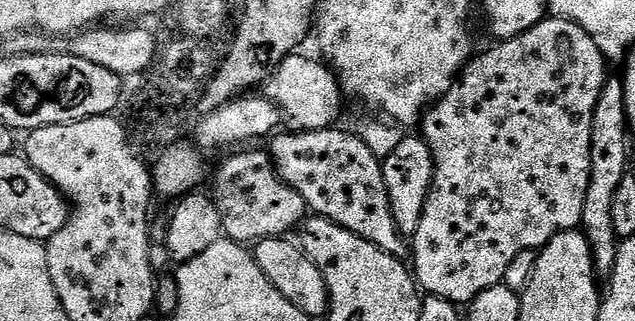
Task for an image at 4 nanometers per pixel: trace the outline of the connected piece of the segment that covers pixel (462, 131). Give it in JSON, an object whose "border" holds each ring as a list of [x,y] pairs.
{"border":[[[548,16],[531,30],[526,30],[515,38],[500,41],[492,50],[481,54],[472,57],[463,67],[463,73],[459,75],[455,87],[440,102],[435,103],[421,122],[421,127],[423,126],[421,137],[431,149],[431,155],[435,160],[435,180],[431,186],[431,195],[427,198],[427,204],[419,218],[417,232],[409,242],[410,253],[412,255],[415,253],[413,277],[430,297],[444,298],[456,304],[470,304],[477,295],[485,292],[485,288],[500,285],[509,264],[513,264],[513,260],[517,260],[521,252],[526,250],[538,252],[549,240],[553,240],[553,236],[566,230],[579,230],[582,227],[585,196],[591,183],[593,112],[597,108],[597,100],[609,77],[608,59],[604,58],[601,48],[593,44],[593,36],[589,36],[585,28],[558,16]]]}

